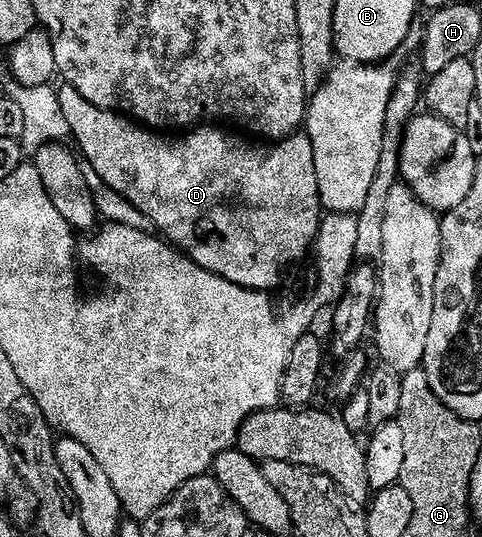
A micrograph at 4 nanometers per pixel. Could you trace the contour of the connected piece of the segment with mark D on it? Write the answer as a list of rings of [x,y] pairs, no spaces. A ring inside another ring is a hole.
[[[65,84],[57,87],[58,99],[60,100],[60,112],[64,112],[64,120],[70,129],[72,142],[82,149],[81,157],[86,157],[85,165],[94,169],[94,174],[110,190],[115,190],[126,202],[131,202],[152,225],[153,229],[165,241],[169,242],[175,250],[182,251],[186,257],[191,258],[196,265],[228,280],[237,286],[243,286],[249,290],[260,290],[271,292],[282,282],[282,277],[286,274],[286,269],[293,262],[298,262],[302,257],[307,257],[308,251],[313,247],[314,237],[318,234],[318,223],[324,217],[324,207],[320,188],[316,180],[316,156],[312,152],[312,140],[306,133],[299,132],[291,134],[290,137],[275,141],[273,144],[258,144],[262,146],[249,146],[242,138],[237,138],[234,134],[229,134],[226,130],[217,130],[217,125],[203,124],[181,136],[163,136],[153,129],[147,128],[113,110],[102,110],[96,104],[84,100],[76,88]]]

